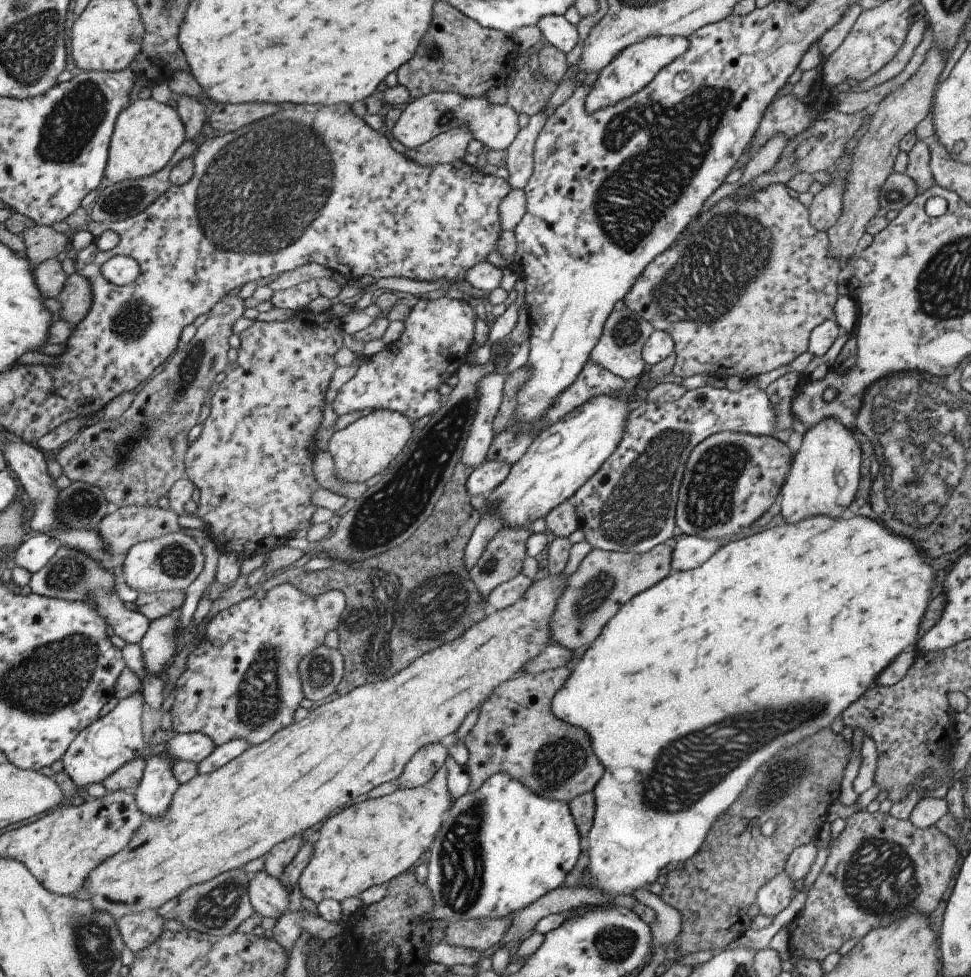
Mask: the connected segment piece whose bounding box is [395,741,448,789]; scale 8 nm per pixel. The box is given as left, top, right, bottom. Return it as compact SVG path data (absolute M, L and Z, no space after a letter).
M447 741L424 744L416 749L396 778L397 788L412 789L425 784L443 765L447 753Z

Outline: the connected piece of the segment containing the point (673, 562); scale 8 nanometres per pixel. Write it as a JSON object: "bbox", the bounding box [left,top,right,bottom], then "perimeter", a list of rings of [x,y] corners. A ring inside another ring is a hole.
{"bbox":[670,535,719,571],"perimeter":[[[681,535],[677,540],[672,557],[670,558],[670,570],[686,571],[697,568],[704,560],[709,558],[719,547],[719,540],[707,540],[696,536]]]}

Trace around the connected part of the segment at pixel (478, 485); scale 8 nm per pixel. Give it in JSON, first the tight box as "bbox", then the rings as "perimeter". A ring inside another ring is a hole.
{"bbox":[465,461,509,498],"perimeter":[[[483,461],[468,474],[465,481],[468,496],[481,494],[484,498],[488,497],[491,490],[503,482],[509,469],[507,461]]]}

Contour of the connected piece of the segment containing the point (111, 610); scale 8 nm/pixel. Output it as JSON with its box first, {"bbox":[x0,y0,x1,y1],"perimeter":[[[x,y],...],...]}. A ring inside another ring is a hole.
{"bbox":[28,546,149,644],"perimeter":[[[58,546],[55,554],[34,573],[28,582],[30,592],[41,596],[65,599],[66,601],[93,601],[96,611],[111,625],[114,634],[126,643],[138,644],[148,629],[149,621],[136,610],[126,610],[113,594],[113,586],[118,580],[104,571],[98,563],[90,561],[83,553]]]}

